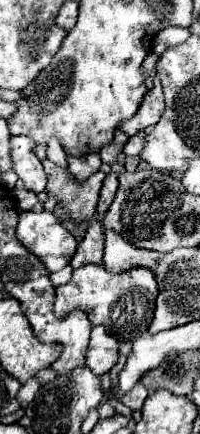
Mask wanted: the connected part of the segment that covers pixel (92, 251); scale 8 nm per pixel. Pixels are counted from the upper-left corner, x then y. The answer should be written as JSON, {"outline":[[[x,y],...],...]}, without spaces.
{"outline":[[[98,218],[88,222],[90,228],[84,240],[78,244],[78,250],[70,262],[72,268],[80,268],[86,264],[102,264],[102,242],[104,242],[104,226]]]}

